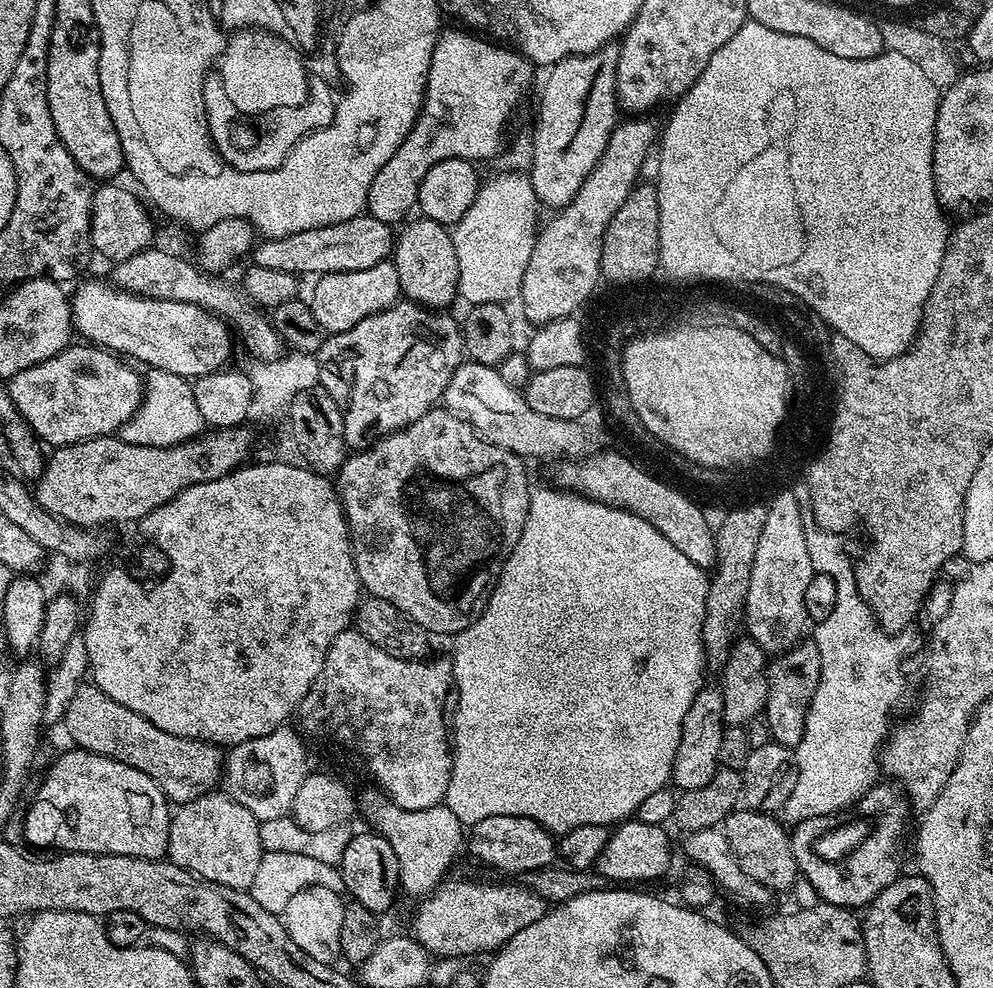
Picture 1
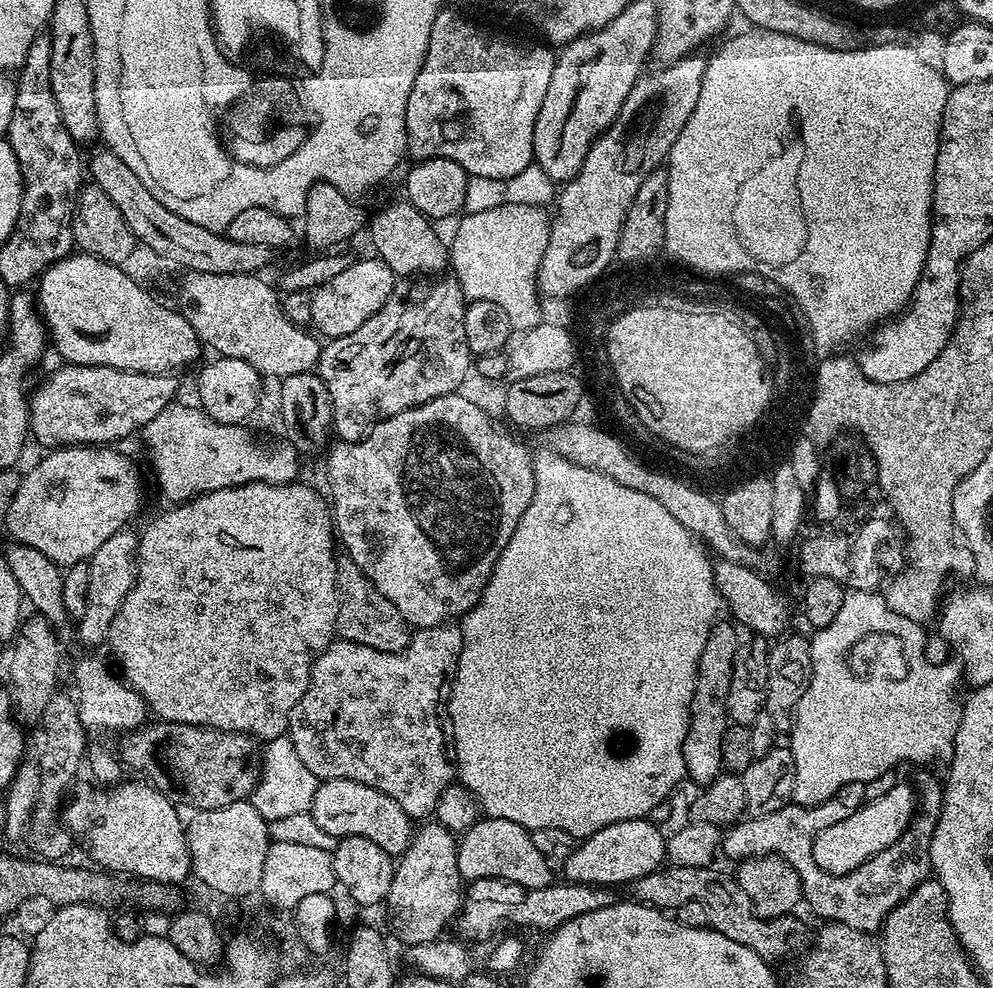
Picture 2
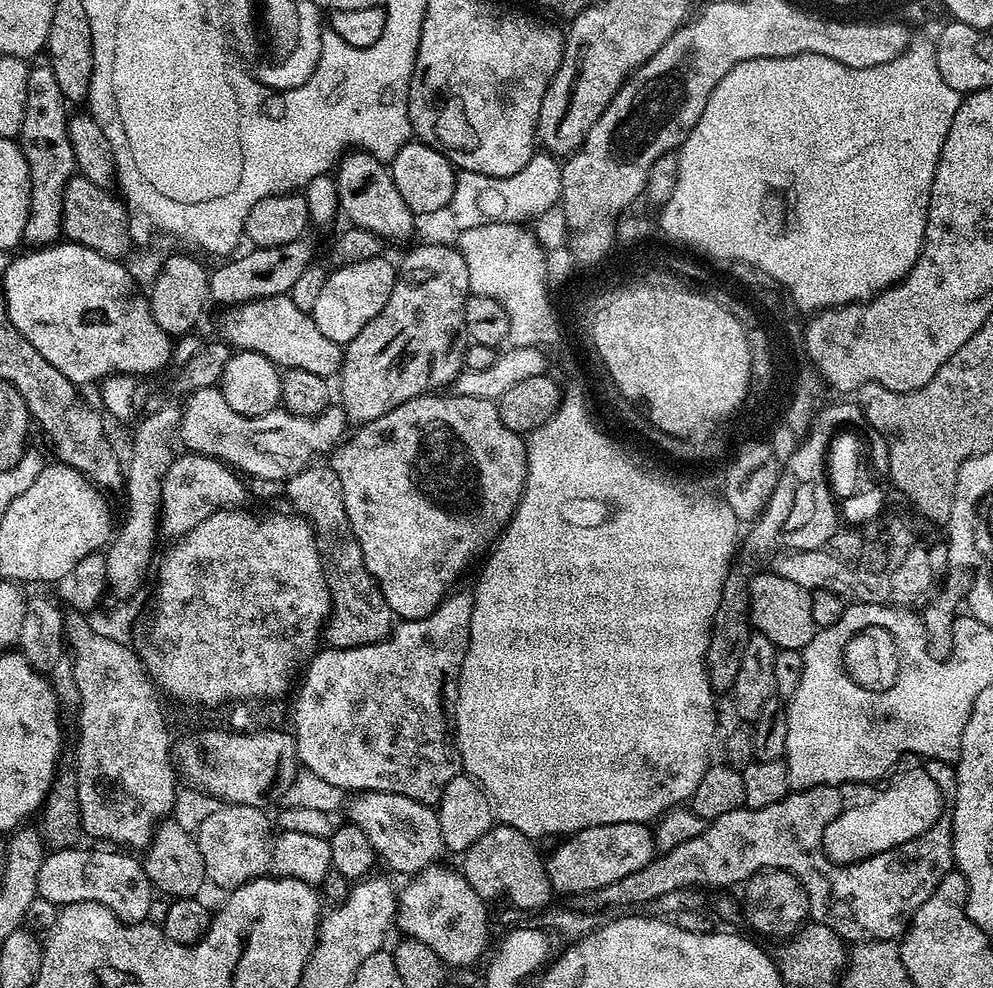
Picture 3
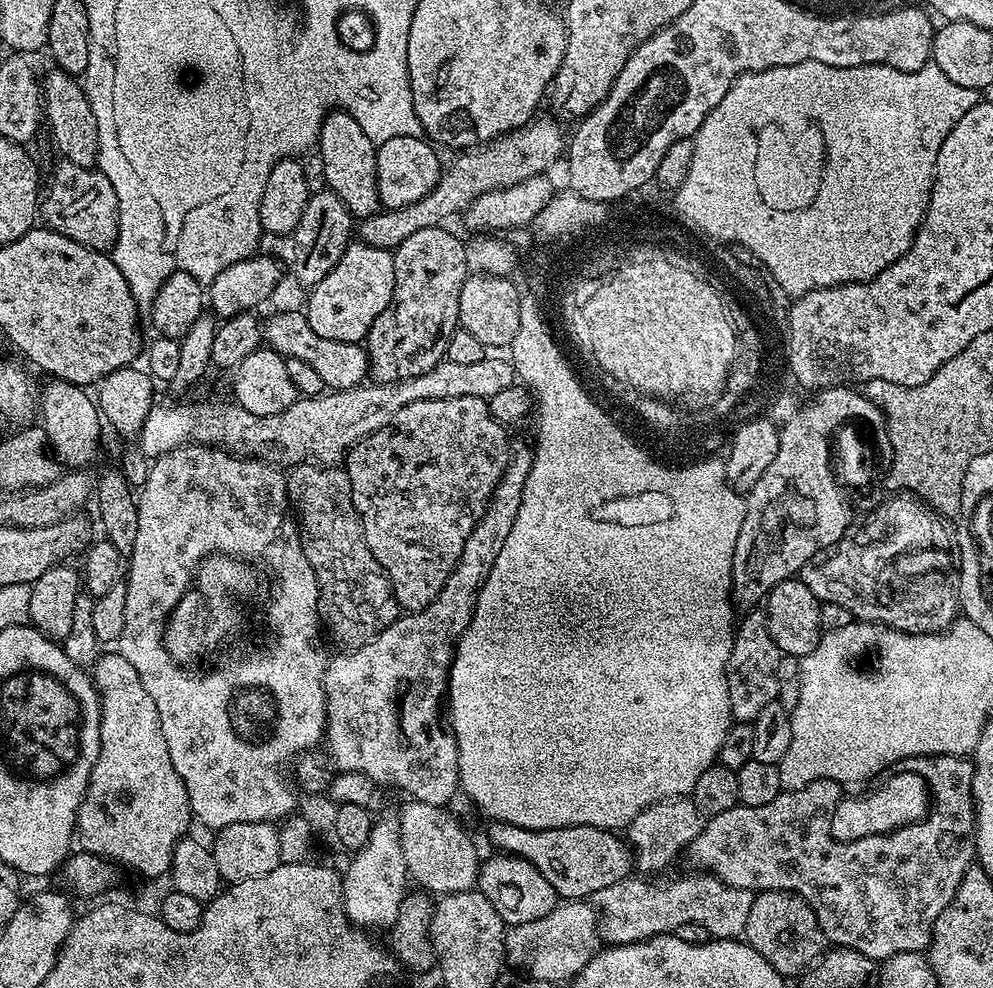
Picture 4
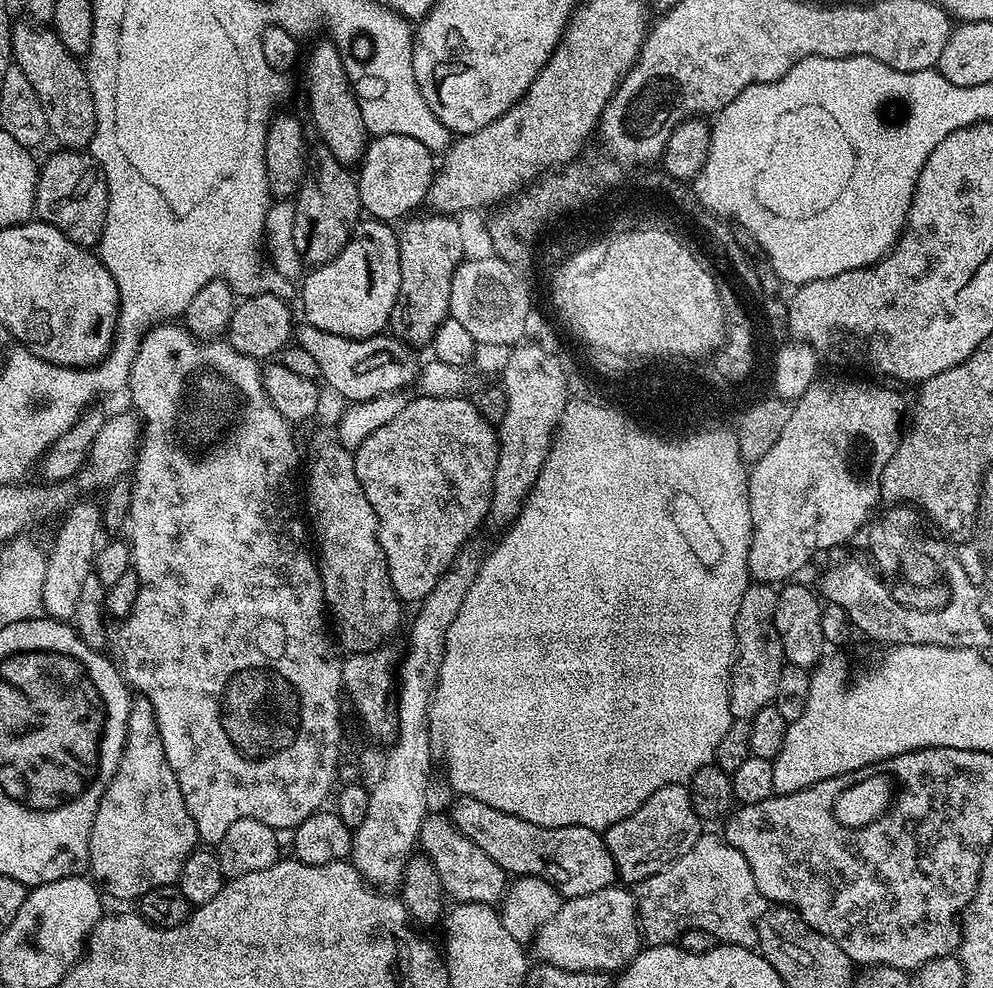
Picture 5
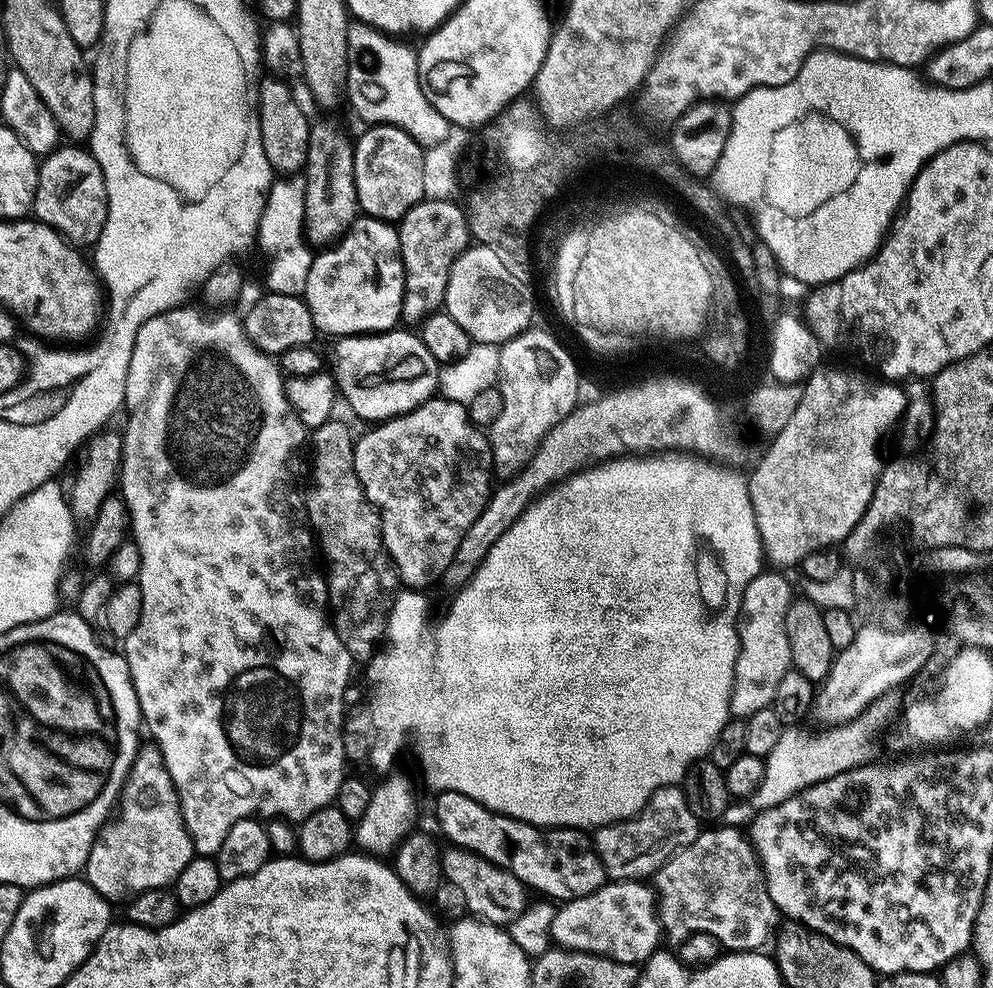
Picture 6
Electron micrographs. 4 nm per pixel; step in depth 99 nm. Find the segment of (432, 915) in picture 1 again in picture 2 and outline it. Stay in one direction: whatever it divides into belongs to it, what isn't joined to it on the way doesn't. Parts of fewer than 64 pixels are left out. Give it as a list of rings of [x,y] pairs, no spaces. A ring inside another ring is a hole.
[[[482,878],[467,885],[454,924],[460,927],[459,935],[468,942],[488,940],[491,936],[496,938],[509,930],[518,930],[514,928],[533,928],[536,932],[550,934],[570,922],[570,918],[578,918],[578,914],[617,903],[618,896],[612,892],[615,891],[611,887],[594,884],[553,882],[545,888],[523,888],[509,880]]]

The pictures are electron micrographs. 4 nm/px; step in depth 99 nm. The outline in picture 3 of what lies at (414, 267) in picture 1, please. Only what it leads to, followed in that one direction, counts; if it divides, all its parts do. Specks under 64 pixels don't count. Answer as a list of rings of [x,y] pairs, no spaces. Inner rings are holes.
[[[345,151],[334,169],[334,179],[339,211],[348,219],[349,225],[370,230],[385,242],[411,238],[418,223],[417,217],[410,206],[406,206],[402,194],[398,194],[398,186],[394,186],[394,178],[385,161],[374,158],[369,152]]]

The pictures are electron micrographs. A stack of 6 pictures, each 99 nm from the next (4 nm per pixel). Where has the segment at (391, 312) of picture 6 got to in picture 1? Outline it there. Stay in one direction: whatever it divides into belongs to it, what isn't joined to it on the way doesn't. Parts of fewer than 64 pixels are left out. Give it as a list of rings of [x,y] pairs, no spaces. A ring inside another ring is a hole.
[[[391,259],[370,266],[370,270],[326,274],[315,283],[310,295],[312,313],[314,318],[318,318],[318,326],[322,326],[328,334],[345,332],[358,326],[358,322],[386,310],[402,296],[398,270]]]

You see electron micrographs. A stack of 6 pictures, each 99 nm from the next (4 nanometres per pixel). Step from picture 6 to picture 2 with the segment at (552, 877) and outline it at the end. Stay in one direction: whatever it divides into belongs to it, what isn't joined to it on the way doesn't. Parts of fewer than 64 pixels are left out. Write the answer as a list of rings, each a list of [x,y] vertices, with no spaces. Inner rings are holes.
[[[641,818],[638,820],[623,820],[622,822],[614,822],[610,826],[606,826],[602,830],[598,830],[595,834],[593,834],[593,836],[583,837],[583,839],[581,839],[579,843],[577,843],[580,845],[578,845],[577,848],[574,849],[573,852],[570,853],[569,856],[566,857],[564,860],[563,879],[573,884],[594,884],[597,886],[617,886],[616,884],[620,884],[620,886],[626,886],[634,878],[642,878],[646,874],[650,874],[651,872],[653,872],[655,868],[661,867],[661,865],[663,865],[666,860],[666,836],[665,833],[660,833],[659,830],[656,829],[650,821],[651,819]]]

